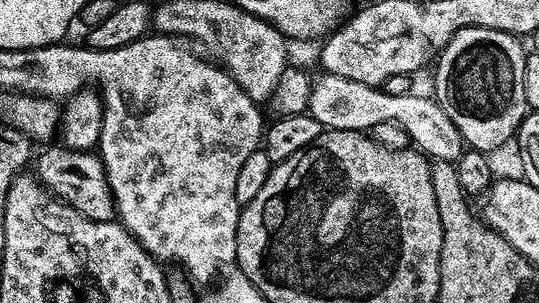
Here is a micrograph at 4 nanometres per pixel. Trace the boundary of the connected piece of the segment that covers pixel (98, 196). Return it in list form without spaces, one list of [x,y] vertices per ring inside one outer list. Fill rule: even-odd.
[[[66,146],[47,148],[43,153],[38,153],[33,164],[33,172],[40,184],[66,207],[85,214],[85,218],[97,222],[115,220],[115,199],[105,174],[103,159],[94,151],[82,152]]]

